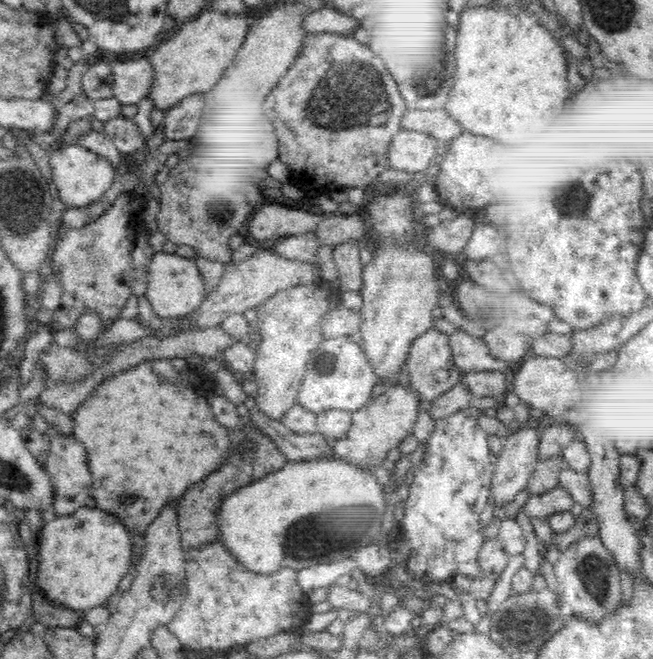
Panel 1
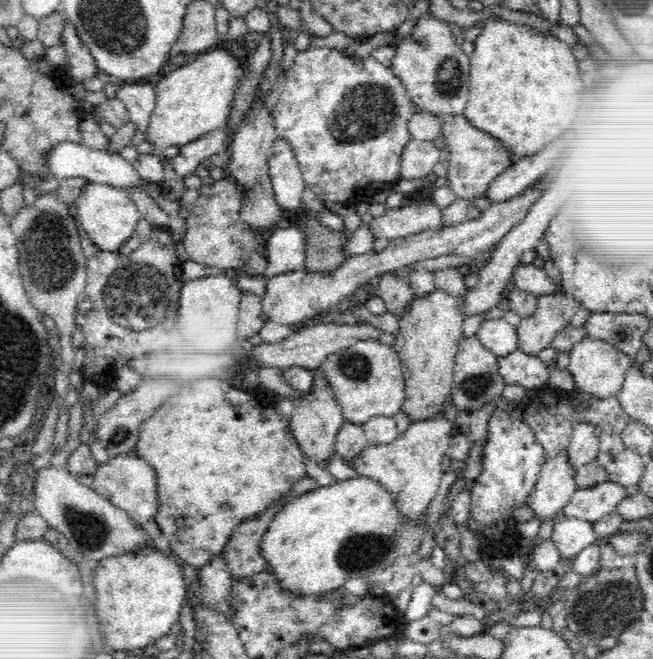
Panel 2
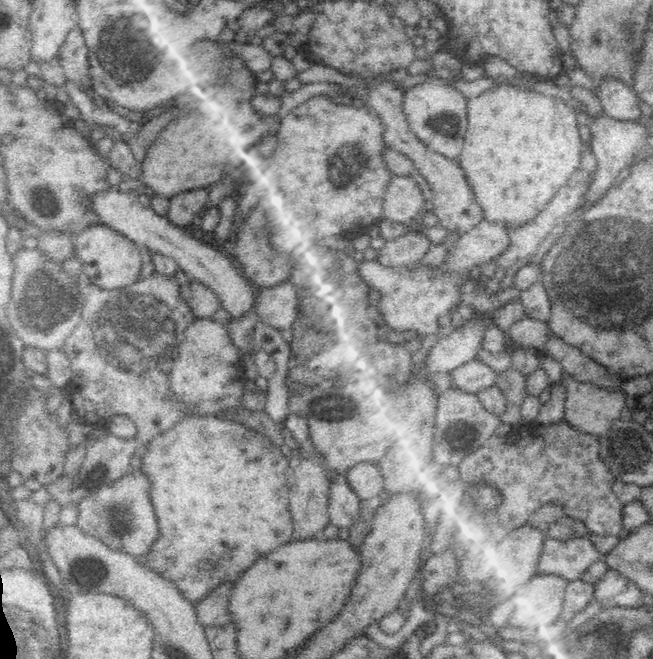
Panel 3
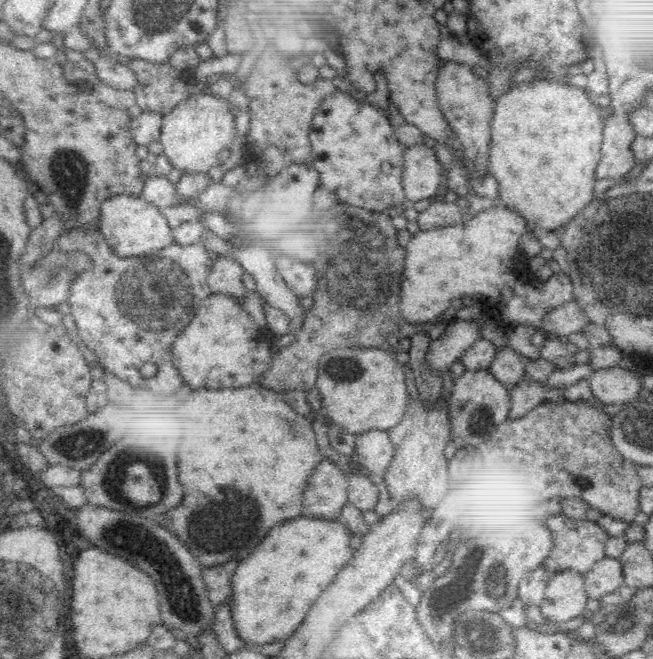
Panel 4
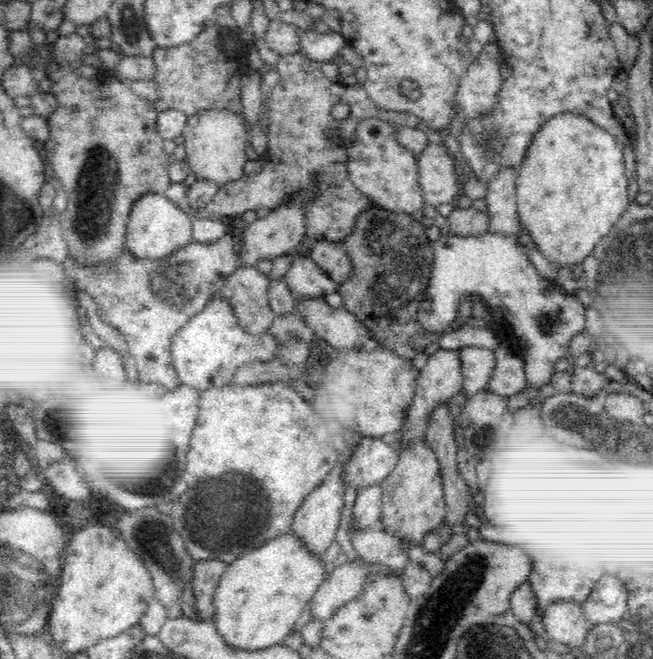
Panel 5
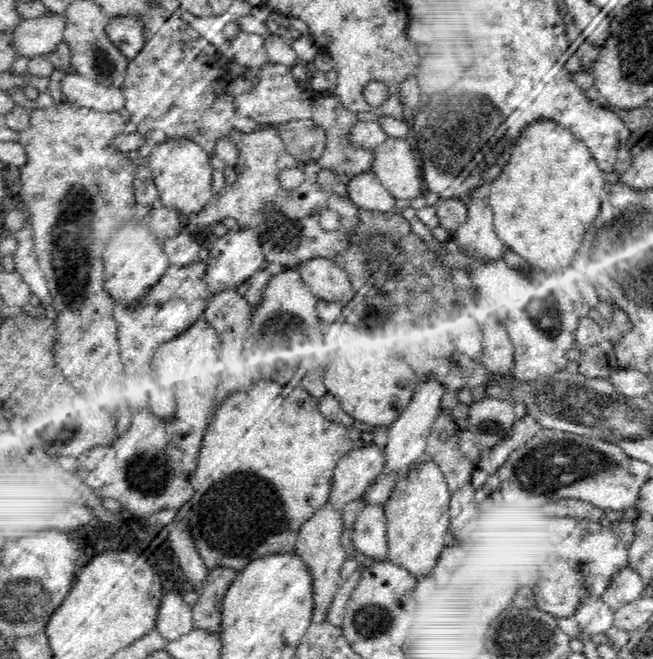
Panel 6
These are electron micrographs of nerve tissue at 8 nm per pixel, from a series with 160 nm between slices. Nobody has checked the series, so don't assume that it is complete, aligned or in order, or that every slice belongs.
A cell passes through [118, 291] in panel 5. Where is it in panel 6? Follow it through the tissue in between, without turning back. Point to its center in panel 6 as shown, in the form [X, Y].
[182, 298]

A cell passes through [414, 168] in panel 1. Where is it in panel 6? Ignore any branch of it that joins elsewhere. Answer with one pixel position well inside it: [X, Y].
[394, 163]

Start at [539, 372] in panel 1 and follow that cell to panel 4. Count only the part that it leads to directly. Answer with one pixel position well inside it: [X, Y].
[615, 386]

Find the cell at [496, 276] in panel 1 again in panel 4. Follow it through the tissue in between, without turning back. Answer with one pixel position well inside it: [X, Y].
[568, 320]

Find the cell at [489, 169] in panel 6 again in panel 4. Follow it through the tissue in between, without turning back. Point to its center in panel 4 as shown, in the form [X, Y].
[524, 17]

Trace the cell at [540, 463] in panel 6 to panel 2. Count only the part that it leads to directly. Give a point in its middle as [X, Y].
[551, 414]

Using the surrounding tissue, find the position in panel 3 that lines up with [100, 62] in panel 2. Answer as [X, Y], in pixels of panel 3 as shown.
[105, 96]

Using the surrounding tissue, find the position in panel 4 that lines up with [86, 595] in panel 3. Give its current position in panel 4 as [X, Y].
[98, 554]

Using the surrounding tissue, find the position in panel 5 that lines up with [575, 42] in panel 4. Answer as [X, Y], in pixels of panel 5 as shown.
[605, 60]

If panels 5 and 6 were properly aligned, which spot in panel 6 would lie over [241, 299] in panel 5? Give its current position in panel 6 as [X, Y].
[221, 307]

